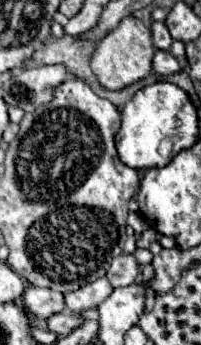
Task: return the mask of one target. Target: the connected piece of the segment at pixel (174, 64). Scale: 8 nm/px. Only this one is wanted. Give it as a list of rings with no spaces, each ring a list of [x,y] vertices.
[[[156,50],[156,52],[154,52],[152,68],[154,68],[156,74],[168,76],[168,74],[178,72],[178,70],[180,70],[180,64],[178,64],[178,60],[176,60],[170,52],[166,52],[166,50]]]

